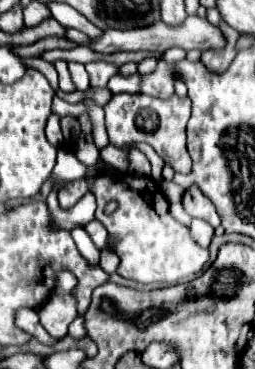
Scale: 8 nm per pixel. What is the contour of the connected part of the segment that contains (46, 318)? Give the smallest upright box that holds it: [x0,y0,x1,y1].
[39,272,77,338]

